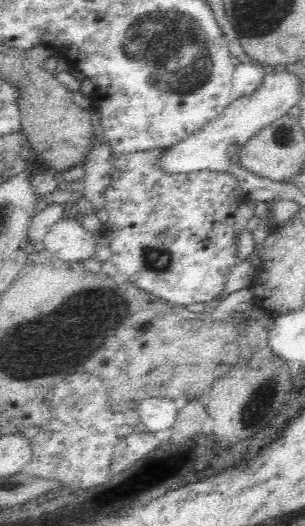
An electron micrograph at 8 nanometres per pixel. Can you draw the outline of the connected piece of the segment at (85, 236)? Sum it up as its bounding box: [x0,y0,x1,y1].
[40,218,96,262]

